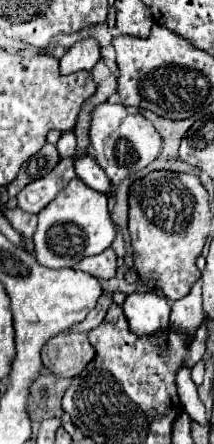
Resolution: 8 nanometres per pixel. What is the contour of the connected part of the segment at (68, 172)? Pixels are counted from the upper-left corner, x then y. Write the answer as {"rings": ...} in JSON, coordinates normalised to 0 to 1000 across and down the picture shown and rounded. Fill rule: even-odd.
{"rings":[[[294,356],[248,383],[238,392],[126,414],[98,428],[79,446],[79,464],[103,473],[173,482],[196,468],[210,468],[257,441],[266,432],[285,432],[341,401],[360,401],[350,392],[350,360],[341,356]]]}

